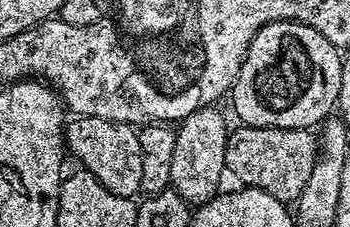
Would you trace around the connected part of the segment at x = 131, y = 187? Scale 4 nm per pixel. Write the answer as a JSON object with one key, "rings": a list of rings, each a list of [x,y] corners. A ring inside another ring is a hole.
{"rings":[[[75,117],[65,127],[65,147],[75,154],[80,168],[93,177],[105,189],[118,195],[135,197],[142,185],[142,149],[138,141],[138,130],[132,124],[105,121],[101,117]]]}

